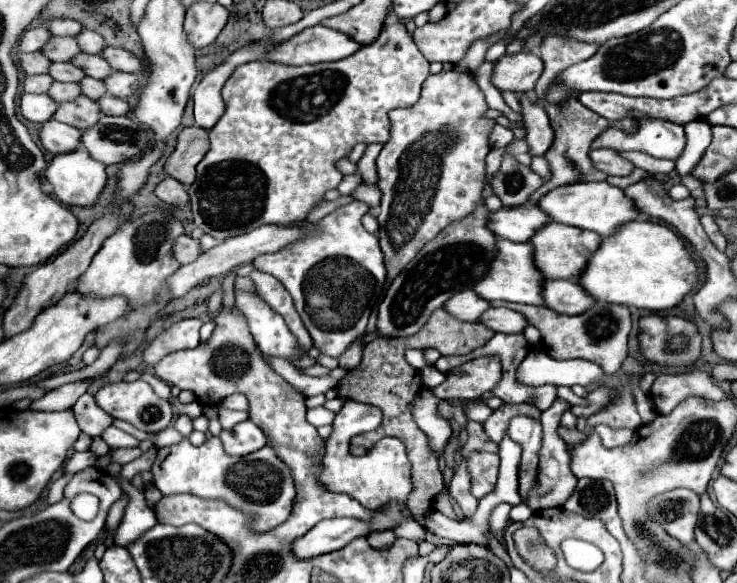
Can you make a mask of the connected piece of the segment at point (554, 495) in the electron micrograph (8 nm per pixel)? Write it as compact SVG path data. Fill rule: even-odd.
M556 399L552 403L552 407L542 412L542 417L540 417L540 421L542 421L542 449L540 449L538 475L536 475L536 485L530 489L530 493L526 497L526 505L534 511L548 509L548 507L560 507L572 495L572 491L576 489L576 477L572 477L572 471L570 471L570 456L566 444L556 433L560 417L568 407L570 405L566 401Z

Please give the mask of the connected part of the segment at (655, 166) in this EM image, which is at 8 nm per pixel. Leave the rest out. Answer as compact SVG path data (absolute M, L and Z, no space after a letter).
M628 151L628 153L622 153L622 157L626 157L630 163L634 163L634 167L640 167L648 173L670 173L674 169L674 161L654 159L640 151Z

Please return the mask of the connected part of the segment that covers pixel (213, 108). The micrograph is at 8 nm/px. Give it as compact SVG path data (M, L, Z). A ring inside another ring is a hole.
M248 45L236 49L226 61L222 61L204 75L204 79L194 89L194 119L198 127L212 129L216 125L216 121L224 113L224 101L220 97L224 83L240 63L258 59L262 53L264 53L264 45Z

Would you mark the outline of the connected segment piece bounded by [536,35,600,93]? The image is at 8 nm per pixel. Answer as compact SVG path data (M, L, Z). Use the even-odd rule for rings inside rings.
M546 35L540 45L540 59L544 61L544 73L536 83L536 93L552 81L554 73L566 69L568 65L586 61L598 51L598 43L584 43L574 37L560 37L560 35Z

